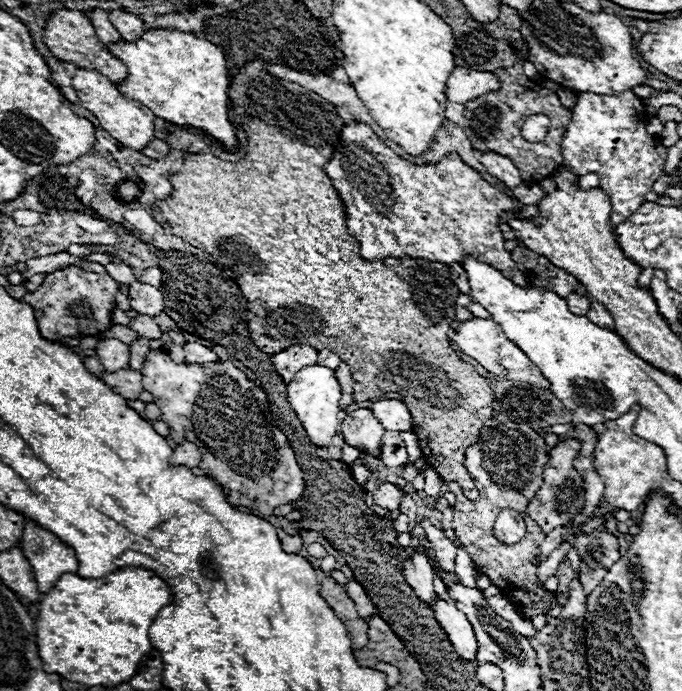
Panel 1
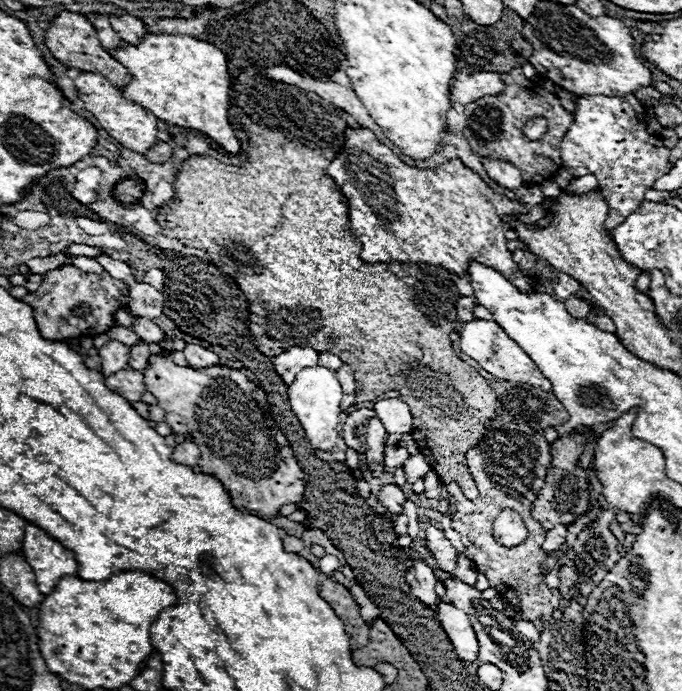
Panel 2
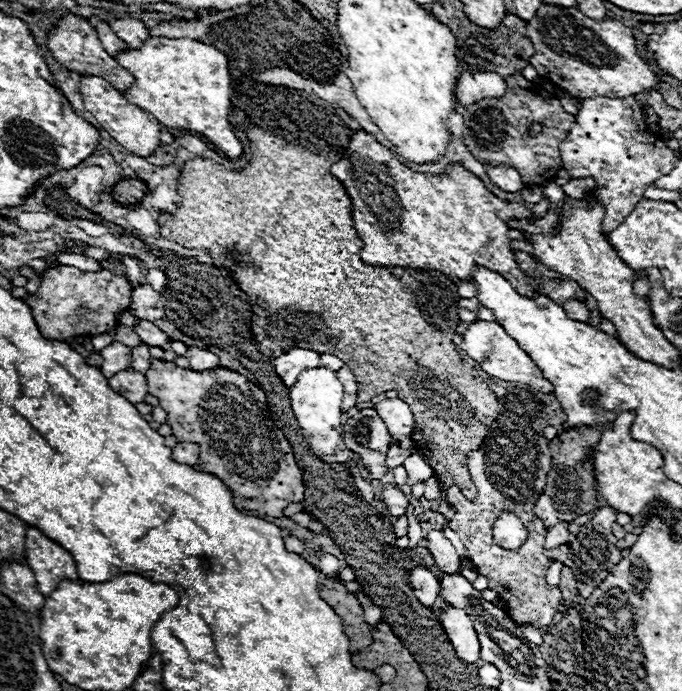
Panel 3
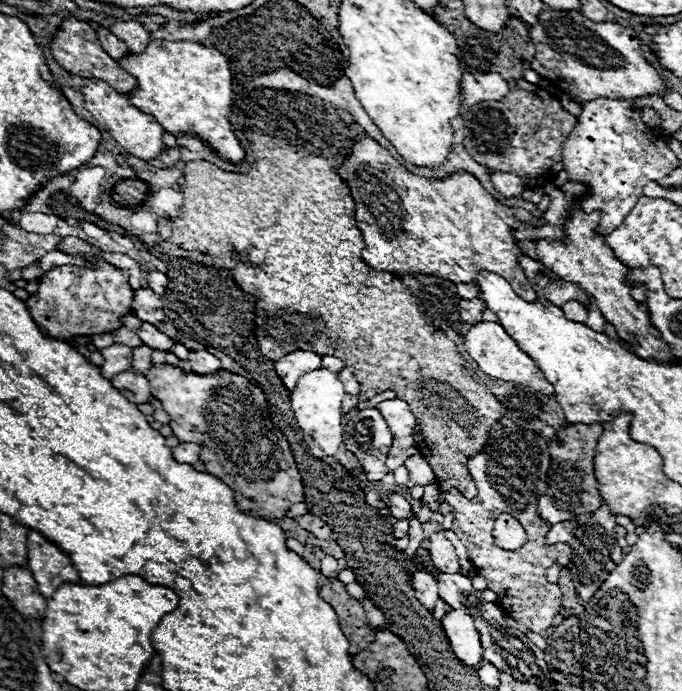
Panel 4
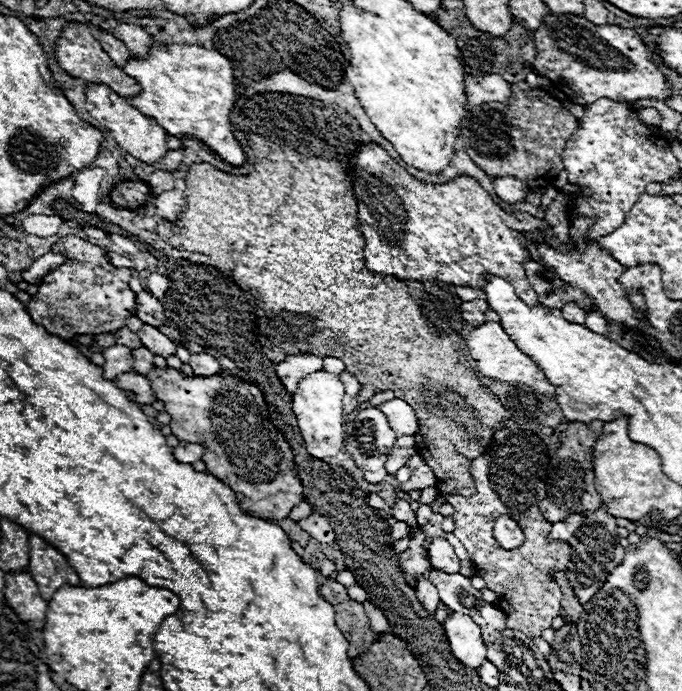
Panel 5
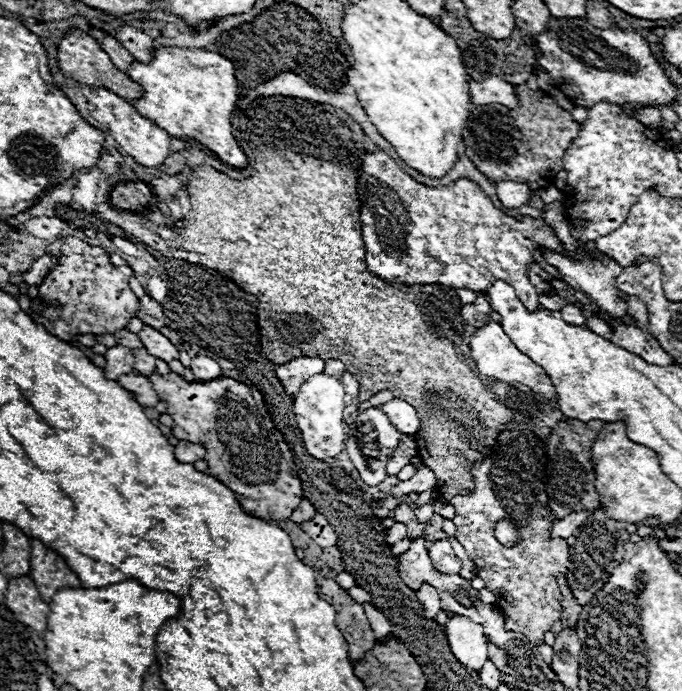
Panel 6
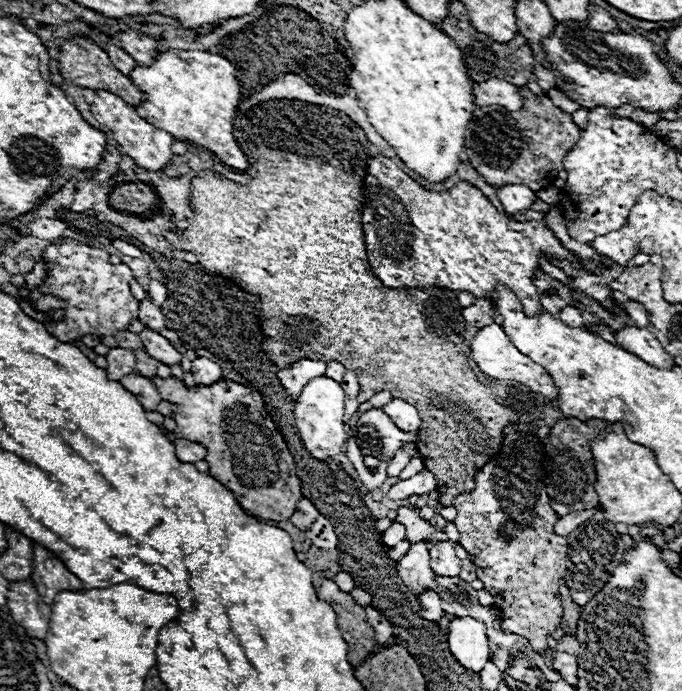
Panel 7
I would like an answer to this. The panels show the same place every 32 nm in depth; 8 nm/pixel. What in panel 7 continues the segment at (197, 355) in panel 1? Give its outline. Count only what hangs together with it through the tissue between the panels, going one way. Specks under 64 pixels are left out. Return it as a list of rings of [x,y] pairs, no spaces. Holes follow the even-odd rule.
[[[198,356],[192,362],[192,374],[194,374],[194,382],[218,382],[218,378],[222,378],[220,366],[204,356]]]

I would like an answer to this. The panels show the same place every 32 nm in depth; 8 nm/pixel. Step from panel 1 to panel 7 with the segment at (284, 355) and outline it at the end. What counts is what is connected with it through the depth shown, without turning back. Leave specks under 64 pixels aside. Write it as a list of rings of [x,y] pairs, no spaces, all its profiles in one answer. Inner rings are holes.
[[[302,358],[302,360],[290,364],[288,368],[278,370],[278,380],[286,388],[286,392],[296,400],[302,386],[306,386],[306,382],[310,382],[310,378],[324,374],[324,372],[326,372],[326,362]]]

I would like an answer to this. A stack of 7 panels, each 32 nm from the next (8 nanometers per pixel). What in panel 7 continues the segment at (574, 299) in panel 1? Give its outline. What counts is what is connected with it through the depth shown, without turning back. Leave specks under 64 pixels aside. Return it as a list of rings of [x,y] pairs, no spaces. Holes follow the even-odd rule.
[[[566,306],[566,308],[562,308],[560,318],[562,318],[568,326],[584,326],[584,318],[582,318],[580,310],[574,308],[574,306]]]

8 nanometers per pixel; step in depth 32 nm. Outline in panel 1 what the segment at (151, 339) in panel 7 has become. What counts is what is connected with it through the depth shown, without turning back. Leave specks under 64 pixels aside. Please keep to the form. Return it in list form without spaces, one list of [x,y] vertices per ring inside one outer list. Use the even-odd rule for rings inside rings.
[[[128,310],[126,314],[130,318],[128,328],[134,330],[138,336],[146,336],[146,338],[160,338],[162,336],[162,330],[158,328],[158,324],[154,324],[154,320],[150,316],[144,316],[136,310]]]

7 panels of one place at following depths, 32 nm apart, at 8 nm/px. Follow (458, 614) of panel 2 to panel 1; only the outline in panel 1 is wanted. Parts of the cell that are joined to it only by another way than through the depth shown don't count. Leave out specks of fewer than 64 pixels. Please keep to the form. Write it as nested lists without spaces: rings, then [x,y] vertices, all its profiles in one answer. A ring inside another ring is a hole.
[[[438,598],[432,604],[432,610],[434,610],[434,618],[442,626],[442,630],[448,634],[456,654],[460,658],[474,660],[476,652],[478,652],[478,640],[474,636],[472,624],[468,622],[466,614],[456,608],[456,602],[452,598],[448,598],[448,600]]]

